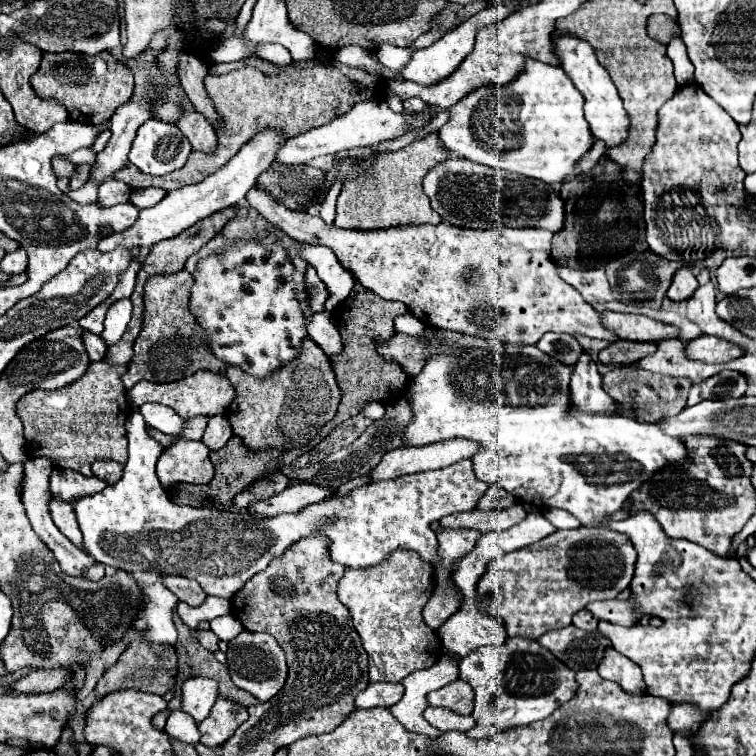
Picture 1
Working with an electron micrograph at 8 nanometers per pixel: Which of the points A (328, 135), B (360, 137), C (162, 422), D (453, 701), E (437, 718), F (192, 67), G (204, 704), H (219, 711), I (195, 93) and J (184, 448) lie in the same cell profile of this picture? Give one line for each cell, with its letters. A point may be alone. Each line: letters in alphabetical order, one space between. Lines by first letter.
A B
C
D
E
F I
G
H
J

